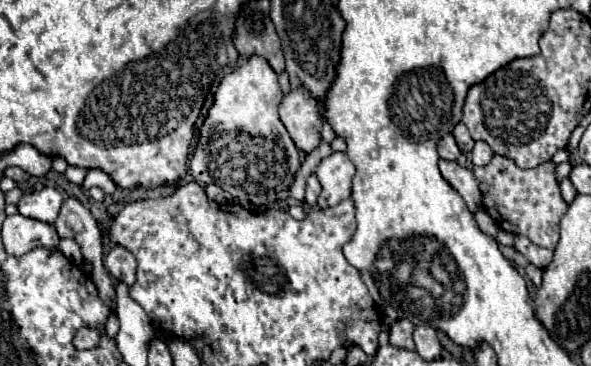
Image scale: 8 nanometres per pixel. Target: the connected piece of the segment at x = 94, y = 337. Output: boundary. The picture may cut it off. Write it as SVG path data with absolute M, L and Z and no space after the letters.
M84 326L76 332L72 344L76 350L88 350L88 348L96 348L100 344L100 336L102 336L104 328L96 328L96 326Z

